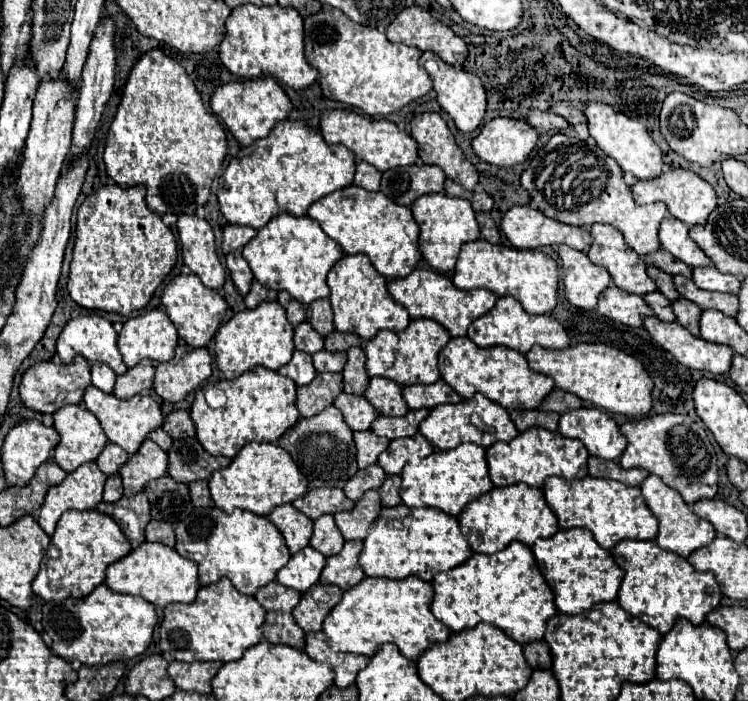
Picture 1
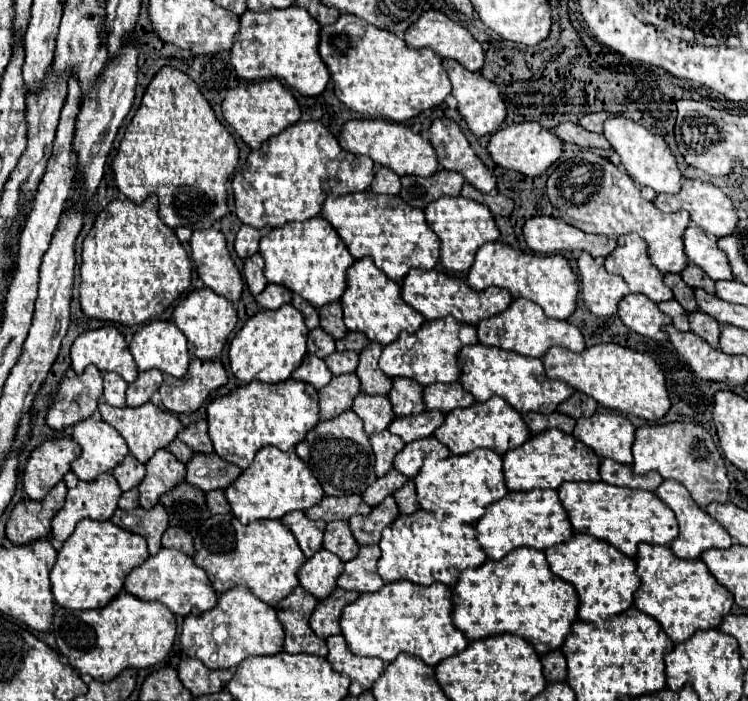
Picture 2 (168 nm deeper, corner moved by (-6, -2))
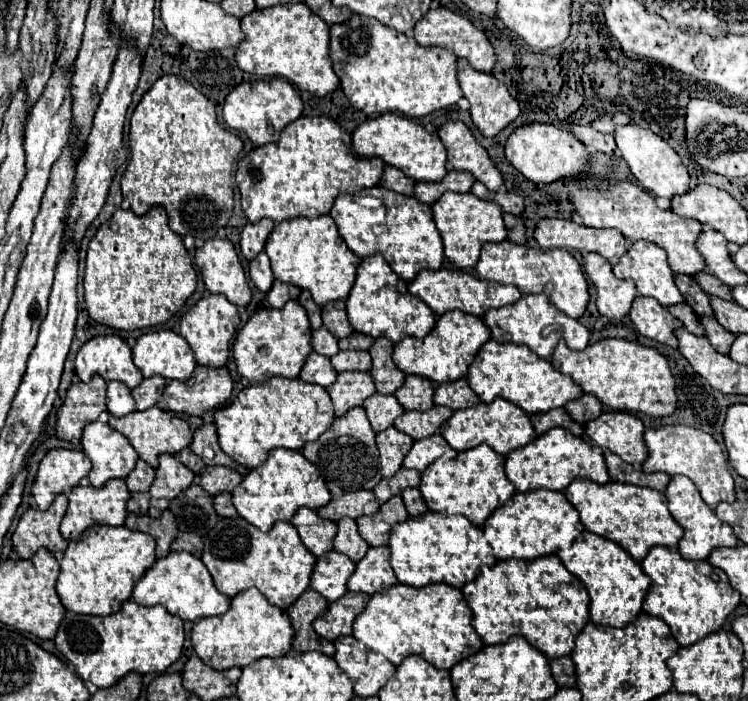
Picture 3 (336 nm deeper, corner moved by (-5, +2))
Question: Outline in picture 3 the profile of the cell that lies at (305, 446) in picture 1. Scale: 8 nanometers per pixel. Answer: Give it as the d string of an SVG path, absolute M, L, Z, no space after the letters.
M355 407L347 411L343 417L335 419L335 423L313 443L303 447L303 455L319 469L321 477L327 483L327 489L333 497L339 497L347 491L373 489L381 481L379 467L379 451L375 445L375 433L367 421L363 407Z

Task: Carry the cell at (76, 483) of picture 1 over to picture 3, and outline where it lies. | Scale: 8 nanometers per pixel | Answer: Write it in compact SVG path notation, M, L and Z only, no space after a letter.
M109 479L103 487L93 487L93 485L77 485L69 493L69 507L67 513L63 515L61 521L61 535L65 539L77 539L87 527L99 523L99 525L123 525L125 519L125 503L131 497L131 493L125 487L123 479Z

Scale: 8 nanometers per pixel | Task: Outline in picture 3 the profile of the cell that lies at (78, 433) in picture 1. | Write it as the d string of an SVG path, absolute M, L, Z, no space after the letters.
M87 423L81 435L81 445L93 463L89 471L89 483L93 487L101 487L113 477L125 479L135 467L137 453L133 445L125 435L111 429L107 423Z

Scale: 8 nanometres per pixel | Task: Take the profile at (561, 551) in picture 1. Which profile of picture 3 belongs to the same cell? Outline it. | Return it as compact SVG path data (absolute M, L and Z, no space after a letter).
M583 531L583 535L579 535L579 539L569 549L557 551L557 557L577 579L581 579L589 593L589 623L625 627L633 619L633 615L641 611L641 603L651 581L647 579L647 575L643 575L641 565L617 543L611 543L601 535Z

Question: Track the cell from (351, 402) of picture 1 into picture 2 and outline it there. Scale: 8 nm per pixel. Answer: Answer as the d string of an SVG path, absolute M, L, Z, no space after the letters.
M360 393L354 399L352 411L364 421L364 431L368 435L374 435L378 431L388 429L388 425L394 421L394 411L390 399L386 395L364 395Z

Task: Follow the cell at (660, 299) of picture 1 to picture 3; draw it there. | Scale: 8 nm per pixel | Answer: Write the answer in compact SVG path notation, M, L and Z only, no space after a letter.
M687 303L669 305L667 309L669 309L669 313L671 313L671 315L675 315L675 317L685 325L685 329L687 329L689 333L693 333L693 335L705 335L703 325L699 323L699 317L695 315L695 311L693 311Z

